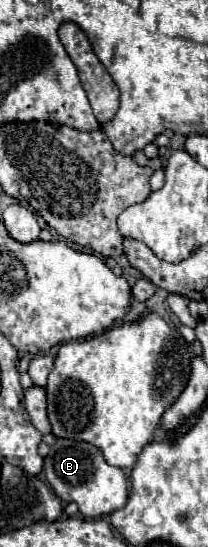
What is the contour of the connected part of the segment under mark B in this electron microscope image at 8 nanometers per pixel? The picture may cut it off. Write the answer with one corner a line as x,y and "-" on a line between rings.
58,438
50,454
44,458
44,472
56,496
64,502
76,502
82,516
86,518
100,518
112,514
128,500
128,480
124,472
110,466
104,460
102,452
88,442

